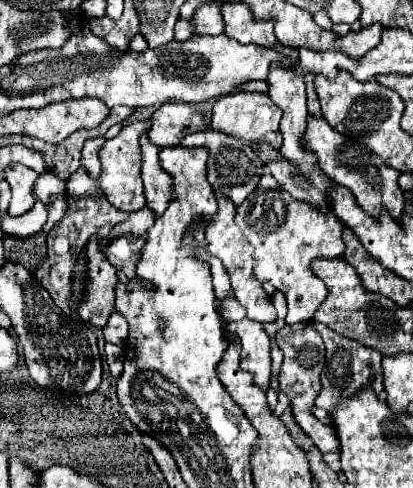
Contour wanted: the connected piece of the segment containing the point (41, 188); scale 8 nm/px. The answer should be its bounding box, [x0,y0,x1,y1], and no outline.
[33,170,65,204]

